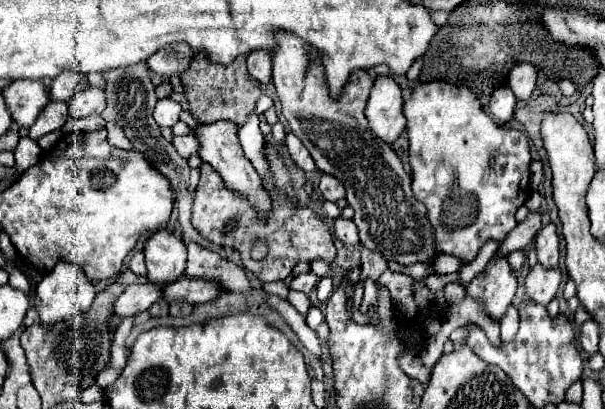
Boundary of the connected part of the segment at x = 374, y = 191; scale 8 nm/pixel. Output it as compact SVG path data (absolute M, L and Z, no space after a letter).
M288 31L276 33L274 41L272 81L282 103L282 115L290 123L292 133L310 151L316 167L344 183L346 199L356 211L354 223L360 231L362 245L400 265L432 263L436 257L436 245L432 243L436 241L432 237L428 209L414 197L410 187L412 179L404 171L394 149L380 141L370 129L362 127L368 125L364 107L374 77L370 77L368 71L356 71L344 87L340 101L332 101L318 49Z

